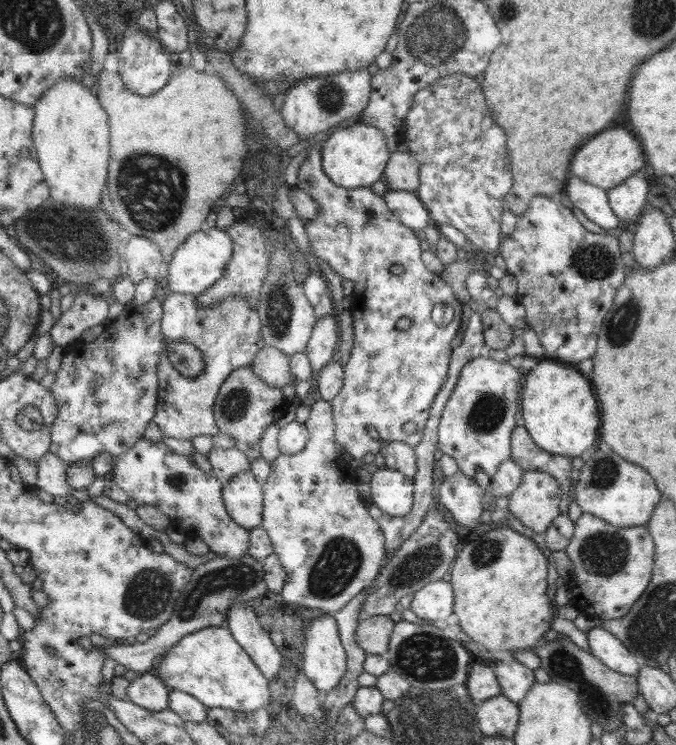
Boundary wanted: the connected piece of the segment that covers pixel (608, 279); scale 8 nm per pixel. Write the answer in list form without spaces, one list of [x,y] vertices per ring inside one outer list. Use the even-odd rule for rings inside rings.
[[[536,195],[526,212],[517,216],[514,231],[503,235],[498,254],[506,262],[506,271],[516,279],[516,300],[525,308],[527,327],[536,331],[544,347],[545,359],[565,365],[591,359],[598,346],[598,334],[605,316],[627,275],[617,233],[590,232],[576,219],[572,209],[560,203],[558,197]]]

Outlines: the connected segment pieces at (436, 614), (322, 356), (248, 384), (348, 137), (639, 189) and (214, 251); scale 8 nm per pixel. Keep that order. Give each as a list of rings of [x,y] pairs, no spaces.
[[[438,580],[413,594],[410,610],[424,620],[446,620],[454,614],[454,590],[448,580]]]
[[[331,313],[318,318],[312,329],[305,353],[310,359],[312,372],[320,371],[328,361],[332,360],[334,349],[339,344],[339,326],[336,317]]]
[[[250,366],[242,367],[230,372],[220,386],[214,403],[214,418],[220,433],[228,434],[235,441],[235,448],[252,463],[261,456],[260,444],[266,428],[274,422],[281,423],[289,405],[281,387],[266,384]]]
[[[357,122],[353,126],[342,125],[333,129],[322,139],[322,168],[328,178],[344,188],[370,187],[374,182],[383,180],[384,170],[391,152],[386,147],[386,139],[375,126]]]
[[[629,176],[624,182],[606,192],[610,208],[623,224],[624,220],[642,215],[642,210],[648,206],[648,190],[646,180]]]
[[[205,228],[194,232],[174,252],[172,260],[166,266],[166,277],[170,292],[198,295],[210,288],[218,278],[224,276],[226,267],[232,258],[234,242],[224,229]]]

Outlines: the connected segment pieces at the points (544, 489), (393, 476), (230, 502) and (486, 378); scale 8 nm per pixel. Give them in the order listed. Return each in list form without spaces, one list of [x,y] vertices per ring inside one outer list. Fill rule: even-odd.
[[[528,470],[522,476],[520,486],[510,494],[509,512],[534,532],[544,534],[552,521],[560,515],[561,490],[558,481],[546,472]]]
[[[382,467],[372,474],[372,503],[389,517],[407,516],[413,508],[413,482],[404,474]]]
[[[250,471],[237,473],[221,486],[223,502],[230,519],[245,529],[263,522],[263,488]]]
[[[486,354],[470,360],[460,371],[439,420],[438,449],[456,460],[465,476],[483,472],[492,478],[500,463],[511,457],[512,430],[516,426],[518,398],[524,376],[519,369]]]

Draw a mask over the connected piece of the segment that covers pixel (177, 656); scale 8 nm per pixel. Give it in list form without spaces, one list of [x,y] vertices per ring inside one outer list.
[[[226,625],[201,628],[183,636],[154,670],[170,689],[186,692],[207,707],[253,711],[269,703],[269,681]]]

